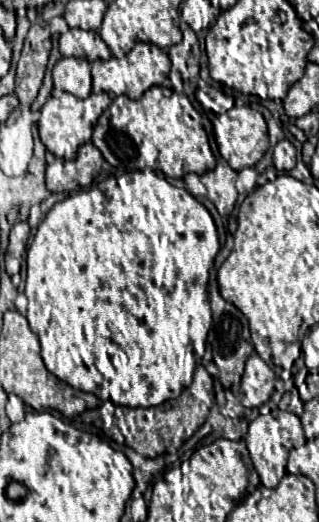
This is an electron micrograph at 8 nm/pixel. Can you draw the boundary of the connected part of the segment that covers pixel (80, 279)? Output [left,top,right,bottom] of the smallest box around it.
[25,170,219,407]

